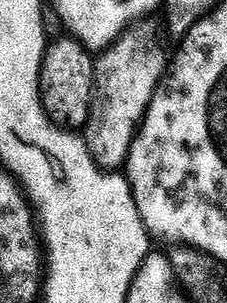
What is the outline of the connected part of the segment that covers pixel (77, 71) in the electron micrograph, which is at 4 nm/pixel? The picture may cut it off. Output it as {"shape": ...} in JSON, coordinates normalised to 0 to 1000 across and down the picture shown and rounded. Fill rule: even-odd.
{"shape":[[[291,119],[220,142],[189,172],[189,221],[172,241],[172,300],[189,307],[189,350],[247,403],[295,422],[379,419],[401,383],[401,343],[419,320],[419,191],[344,125]]]}

